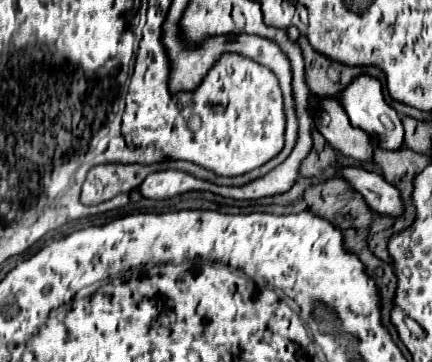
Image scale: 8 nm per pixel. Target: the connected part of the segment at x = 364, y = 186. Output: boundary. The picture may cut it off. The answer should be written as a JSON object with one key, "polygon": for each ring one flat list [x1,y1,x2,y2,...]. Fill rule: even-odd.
{"polygon":[[348,165,348,167,340,167,340,177,348,181,358,193,362,193,364,201,372,211,386,213,386,215,402,213,402,199,398,189,386,183,382,175]]}

